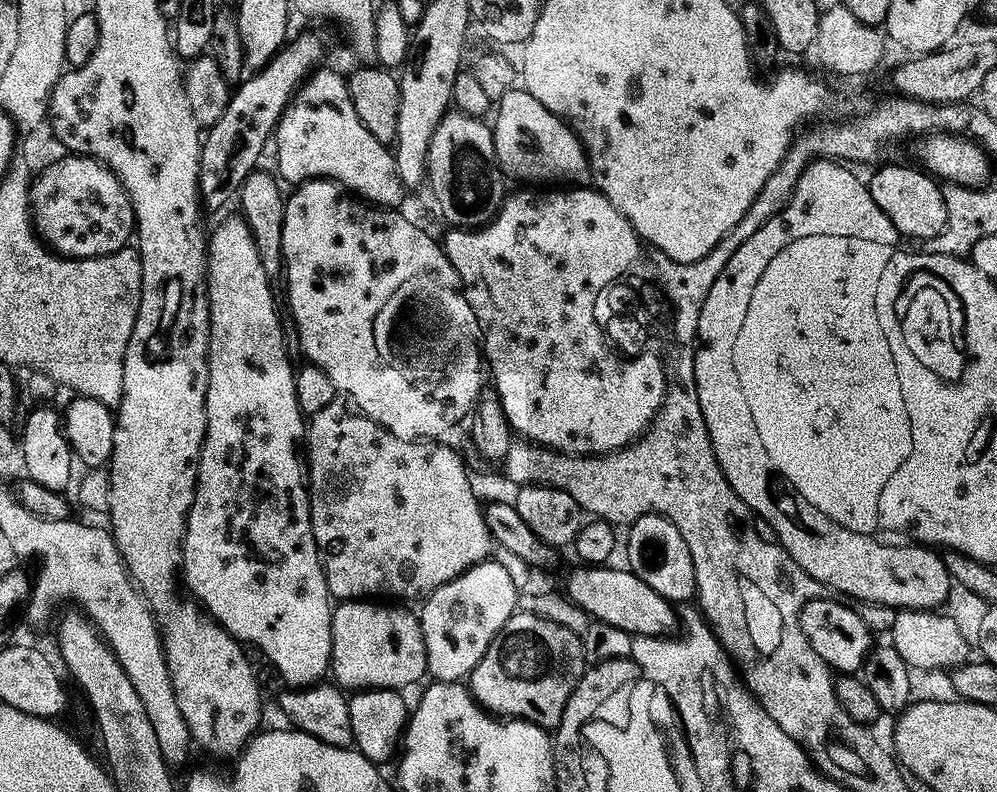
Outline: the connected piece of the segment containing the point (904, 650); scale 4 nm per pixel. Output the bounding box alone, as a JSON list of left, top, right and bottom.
[891,610,973,672]

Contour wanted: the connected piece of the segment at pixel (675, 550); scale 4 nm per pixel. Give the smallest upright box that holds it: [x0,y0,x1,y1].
[627,516,698,606]

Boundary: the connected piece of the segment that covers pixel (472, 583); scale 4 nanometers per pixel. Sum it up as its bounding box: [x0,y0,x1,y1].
[419,562,521,686]

